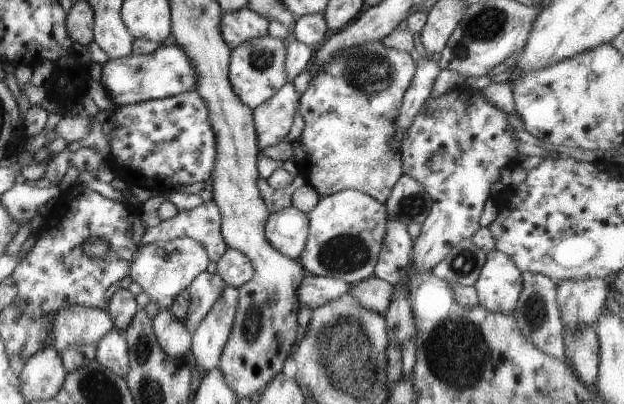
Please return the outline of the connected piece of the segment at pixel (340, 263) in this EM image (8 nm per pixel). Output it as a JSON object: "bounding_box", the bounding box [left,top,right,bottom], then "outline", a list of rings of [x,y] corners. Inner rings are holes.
{"bounding_box":[297,189,387,287],"outline":[[[345,189],[319,198],[316,205],[306,215],[309,217],[306,241],[297,259],[306,274],[342,280],[350,287],[371,275],[378,251],[380,251],[384,231],[386,231],[384,223],[387,211],[383,203],[362,192]],[[367,221],[375,221],[374,227],[368,228]]]}

